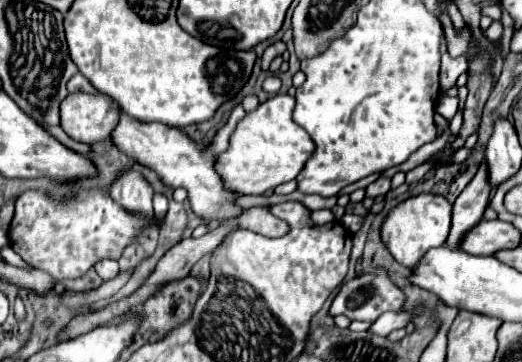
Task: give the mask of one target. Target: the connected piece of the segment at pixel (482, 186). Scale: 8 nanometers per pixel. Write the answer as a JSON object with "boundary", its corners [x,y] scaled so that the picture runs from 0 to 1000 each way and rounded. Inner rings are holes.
{"boundary":[[[923,445],[908,494],[889,517],[889,528],[870,555],[866,633],[862,633],[862,649],[854,660],[858,688],[866,688],[866,693],[881,688],[889,649],[904,627],[912,627],[912,616],[923,610],[923,588],[935,566],[939,528],[943,528],[943,511],[935,494],[935,456],[931,456],[931,445]]]}

